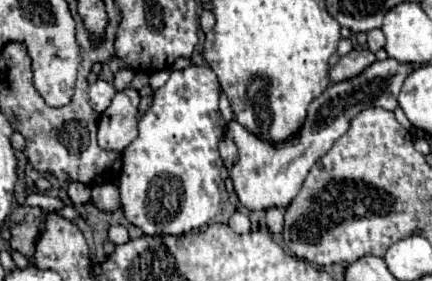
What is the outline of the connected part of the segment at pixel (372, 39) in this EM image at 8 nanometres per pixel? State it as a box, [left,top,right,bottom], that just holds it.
[367,29,385,51]

